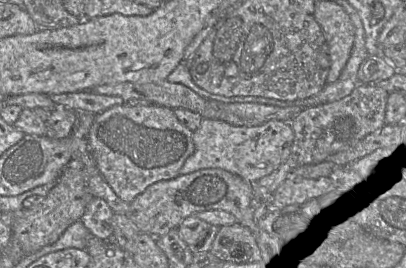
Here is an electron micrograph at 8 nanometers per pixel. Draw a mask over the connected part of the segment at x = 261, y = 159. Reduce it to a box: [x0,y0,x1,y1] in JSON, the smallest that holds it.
[180,119,295,184]

